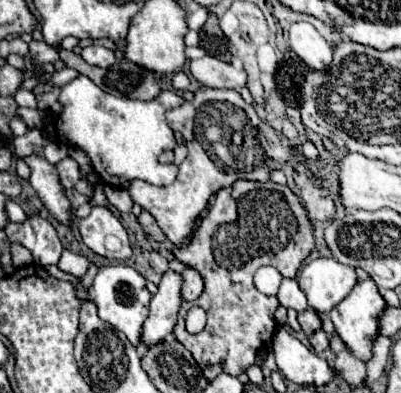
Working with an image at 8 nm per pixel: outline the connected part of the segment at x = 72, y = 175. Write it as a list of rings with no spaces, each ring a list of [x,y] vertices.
[[[65,157],[63,161],[59,161],[55,165],[55,169],[59,173],[59,183],[63,185],[63,189],[73,189],[75,183],[81,179],[79,167],[77,167],[75,159],[71,159],[71,157]]]

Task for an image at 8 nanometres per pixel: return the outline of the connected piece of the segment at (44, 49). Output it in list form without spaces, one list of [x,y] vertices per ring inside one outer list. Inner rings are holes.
[[[31,41],[29,43],[29,49],[31,49],[31,57],[37,61],[37,63],[53,63],[59,59],[59,53],[47,45],[45,41]]]

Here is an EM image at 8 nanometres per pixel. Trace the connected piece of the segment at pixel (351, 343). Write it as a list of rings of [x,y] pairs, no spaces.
[[[371,279],[357,281],[357,285],[351,289],[351,293],[331,311],[331,321],[339,333],[339,337],[345,341],[345,345],[351,349],[351,353],[357,359],[371,359],[371,343],[377,337],[377,325],[379,325],[379,315],[385,307],[383,297],[379,295],[375,283]]]

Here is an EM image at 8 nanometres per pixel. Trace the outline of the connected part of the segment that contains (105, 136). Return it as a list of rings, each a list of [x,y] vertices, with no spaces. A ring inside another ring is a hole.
[[[79,75],[65,85],[59,95],[61,113],[47,117],[43,131],[53,141],[79,147],[91,159],[93,171],[101,183],[113,187],[127,187],[131,179],[143,179],[151,185],[171,185],[177,177],[177,165],[159,163],[163,151],[173,151],[175,137],[165,121],[165,111],[183,103],[183,97],[163,91],[151,101],[115,97],[101,91],[91,79]]]

